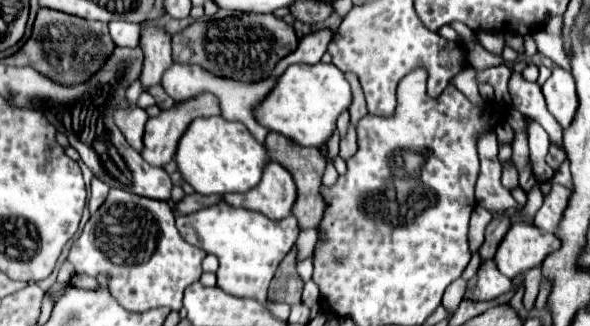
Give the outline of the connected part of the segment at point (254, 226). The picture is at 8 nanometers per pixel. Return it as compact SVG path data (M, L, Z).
M225 200L197 210L187 216L177 216L177 230L181 238L205 252L211 252L219 260L217 286L237 298L253 298L267 306L267 288L279 266L279 262L293 248L299 228L293 216L285 220L271 220L261 212L233 208Z

